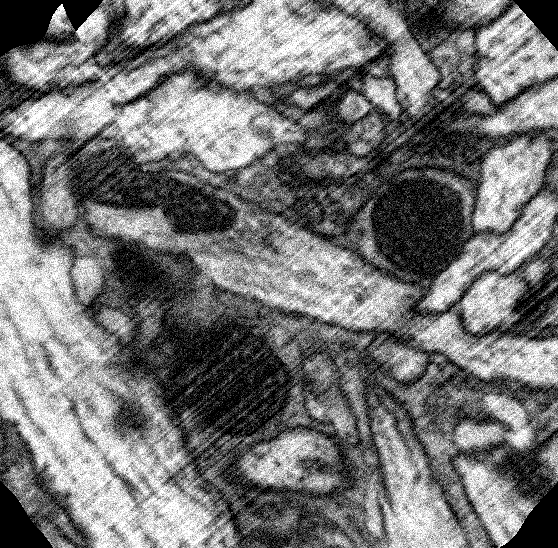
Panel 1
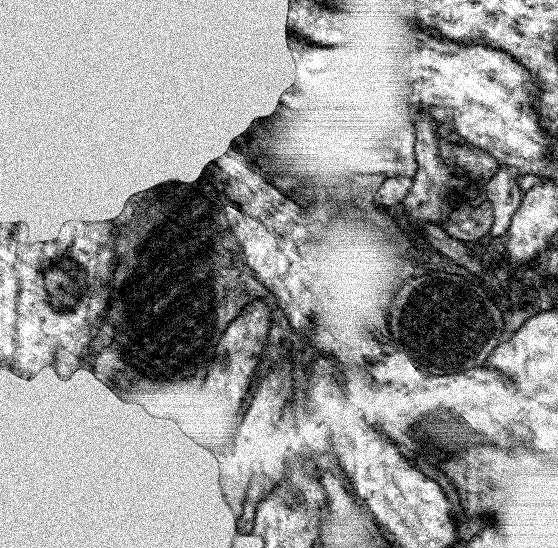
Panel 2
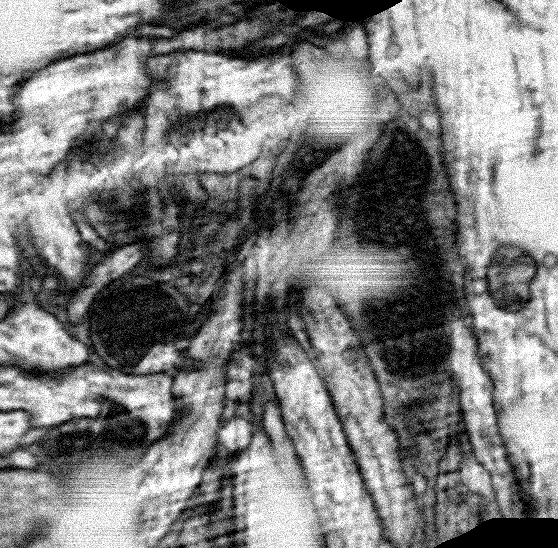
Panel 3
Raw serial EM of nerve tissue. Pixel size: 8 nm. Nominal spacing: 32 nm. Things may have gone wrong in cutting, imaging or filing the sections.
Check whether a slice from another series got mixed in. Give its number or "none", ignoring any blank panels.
none

